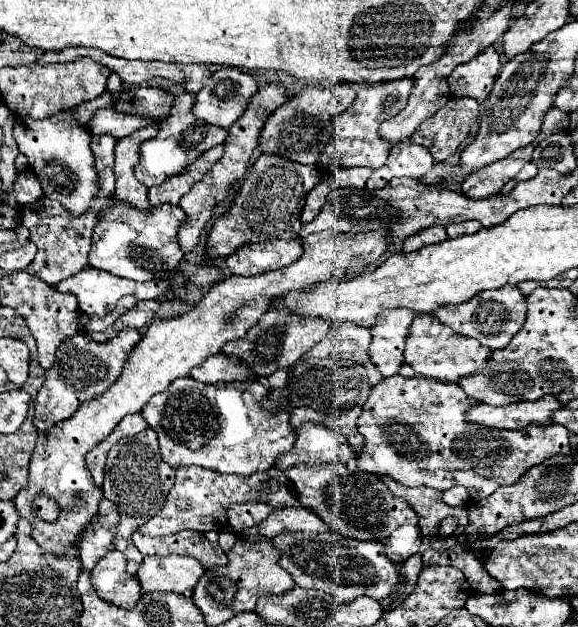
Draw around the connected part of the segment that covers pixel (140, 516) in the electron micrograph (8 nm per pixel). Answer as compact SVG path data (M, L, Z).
M145 428L143 432L135 434L133 438L119 440L107 454L105 464L105 482L103 482L103 494L107 500L111 500L119 510L119 528L115 534L115 550L123 552L127 558L127 572L135 576L143 556L131 542L131 534L137 526L145 524L151 516L155 516L171 486L175 482L175 470L163 462L159 456L159 444L153 428Z

